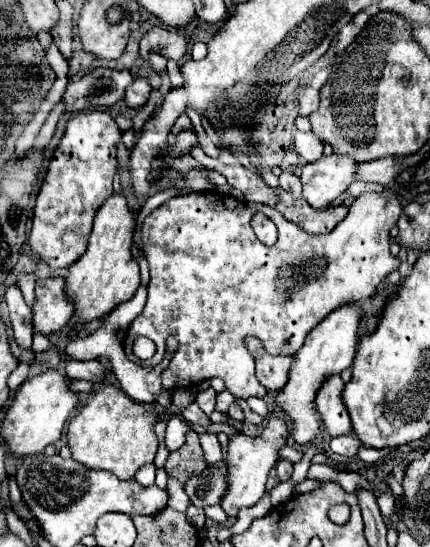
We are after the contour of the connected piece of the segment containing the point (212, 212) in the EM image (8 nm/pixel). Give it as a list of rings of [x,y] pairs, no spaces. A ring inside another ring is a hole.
[[[390,190],[382,194],[362,194],[352,202],[348,216],[334,230],[312,236],[288,222],[278,210],[236,200],[230,194],[192,192],[164,202],[160,208],[152,210],[140,226],[142,250],[150,264],[150,282],[148,302],[126,332],[124,352],[128,360],[144,364],[144,360],[138,360],[132,354],[132,342],[136,336],[146,336],[156,344],[156,354],[146,360],[146,364],[160,364],[166,354],[166,338],[174,334],[180,348],[162,372],[164,388],[188,388],[210,378],[220,378],[236,398],[264,398],[266,390],[258,388],[254,358],[244,346],[244,336],[252,334],[260,338],[268,354],[294,356],[304,344],[306,334],[324,320],[332,308],[340,308],[340,304],[360,304],[372,298],[378,284],[400,266],[400,260],[390,254],[390,228],[398,222],[402,210],[402,202]],[[258,212],[266,214],[278,228],[274,246],[264,246],[250,226],[252,216]]]

